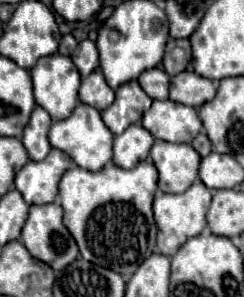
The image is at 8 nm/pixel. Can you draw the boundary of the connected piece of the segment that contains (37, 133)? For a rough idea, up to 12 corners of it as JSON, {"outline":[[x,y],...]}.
{"outline":[[34,107],[22,143],[32,161],[50,153],[50,115]]}

